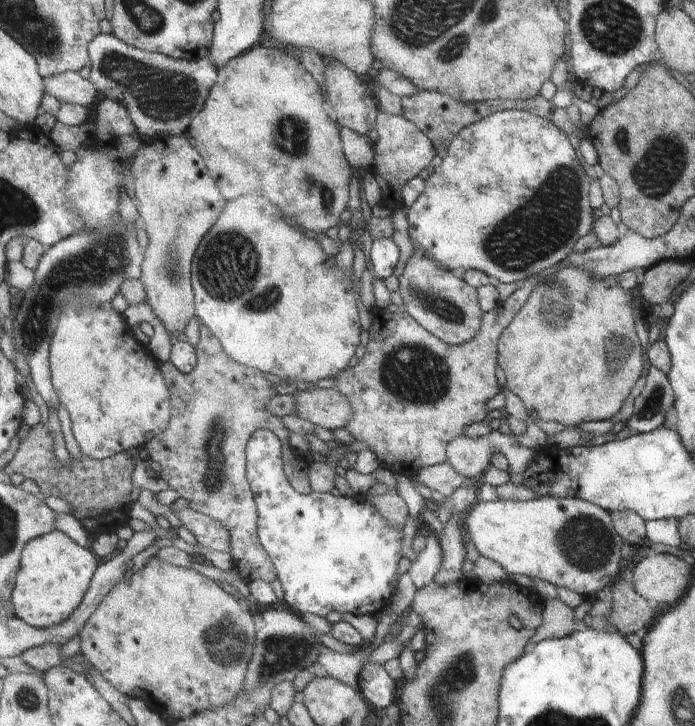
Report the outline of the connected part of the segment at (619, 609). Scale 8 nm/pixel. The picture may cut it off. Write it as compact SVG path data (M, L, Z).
M629 577L612 584L611 598L611 610L605 619L610 628L627 636L650 626L655 611L635 592Z

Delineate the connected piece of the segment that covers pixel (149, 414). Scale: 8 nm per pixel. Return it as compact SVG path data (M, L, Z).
M72 297L62 308L50 348L49 364L60 402L69 412L76 442L87 456L102 461L123 451L139 450L170 426L172 394L161 364L149 351L148 343L129 326L111 302L97 304L91 298Z

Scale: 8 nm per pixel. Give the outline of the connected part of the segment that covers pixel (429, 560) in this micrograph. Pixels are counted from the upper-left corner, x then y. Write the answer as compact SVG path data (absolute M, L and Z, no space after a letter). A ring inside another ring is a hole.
M426 529L426 546L425 548L416 556L416 560L411 562L410 567L408 569L408 573L411 575L415 586L418 590L425 588L425 585L431 584L436 580L437 574L441 570L443 566L444 552L440 543L440 539L435 535L432 530Z

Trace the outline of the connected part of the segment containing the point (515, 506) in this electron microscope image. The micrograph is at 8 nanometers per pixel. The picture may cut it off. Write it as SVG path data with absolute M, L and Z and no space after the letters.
M543 495L526 501L479 501L463 517L463 528L465 539L470 540L480 556L487 557L503 567L503 570L509 575L525 575L529 578L536 578L552 584L554 587L565 587L573 592L579 593L584 598L594 598L595 592L601 590L608 582L618 576L622 569L621 545L623 539L615 532L612 520L608 511L588 503L581 499L560 499L557 497Z

